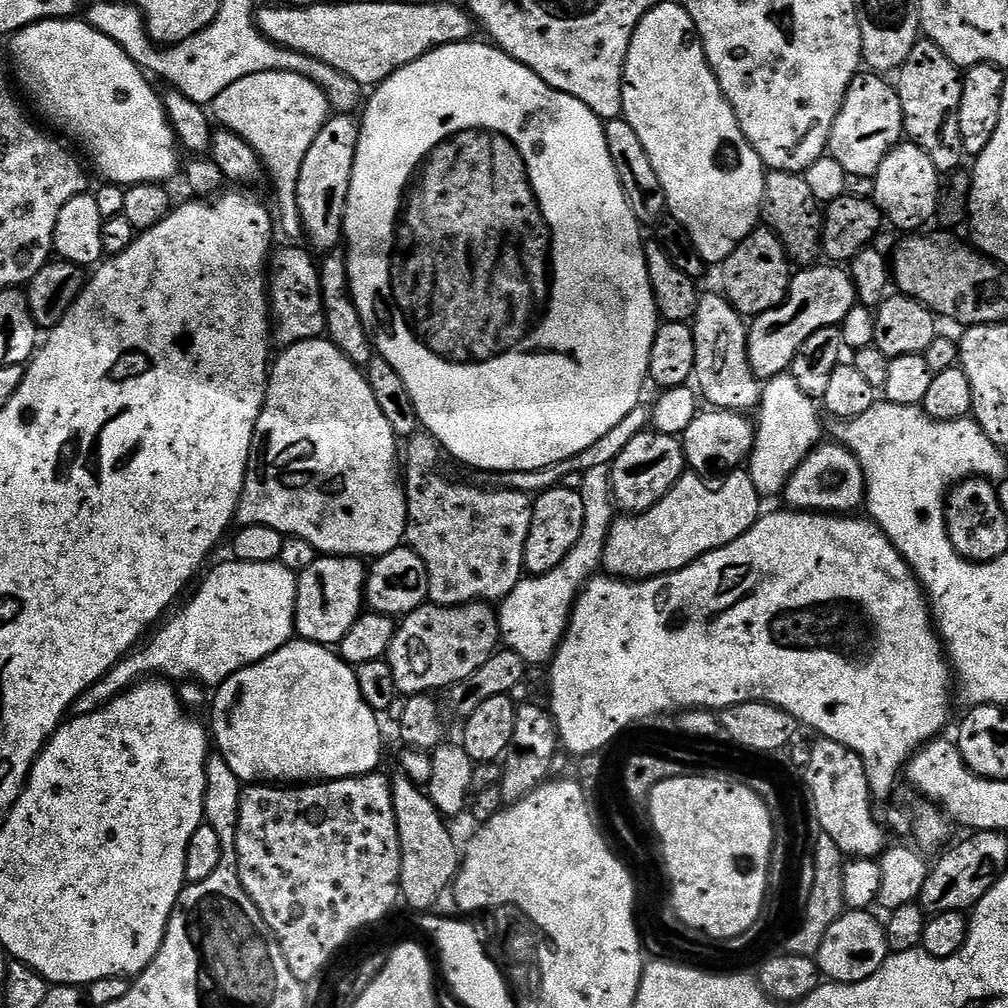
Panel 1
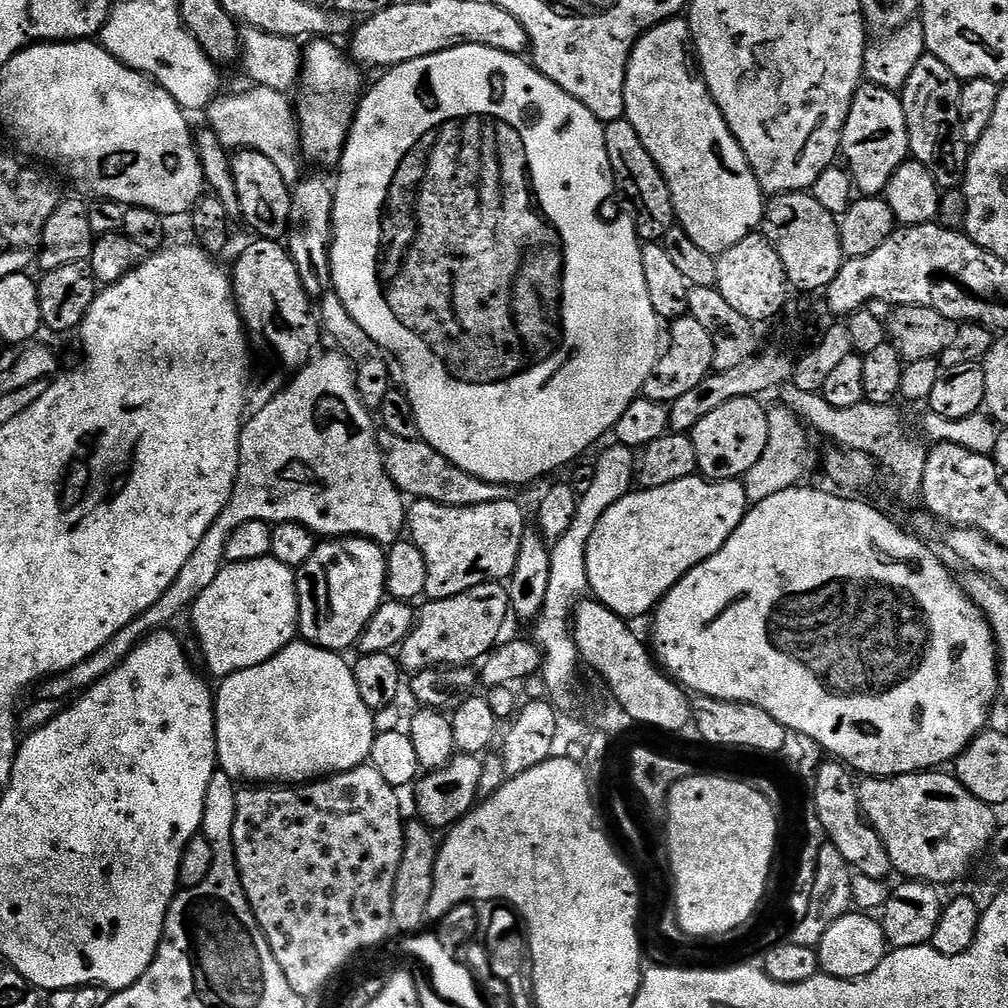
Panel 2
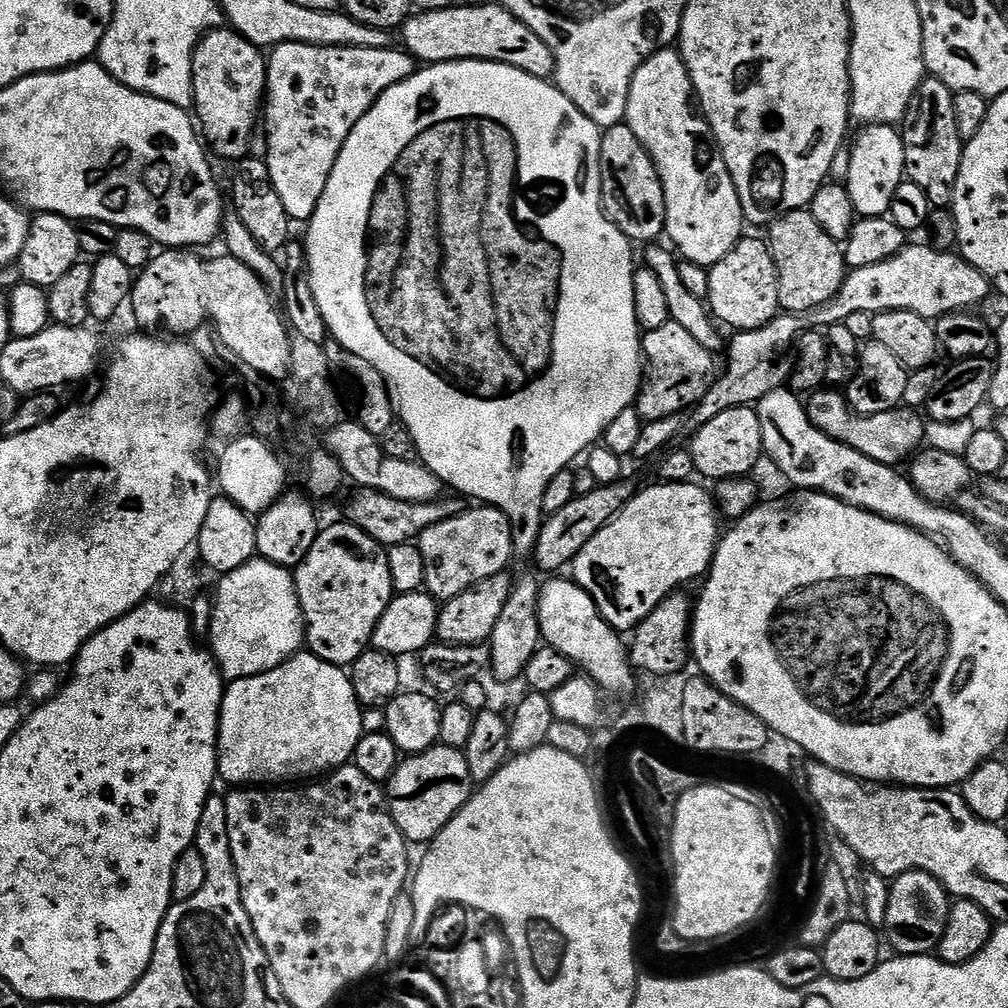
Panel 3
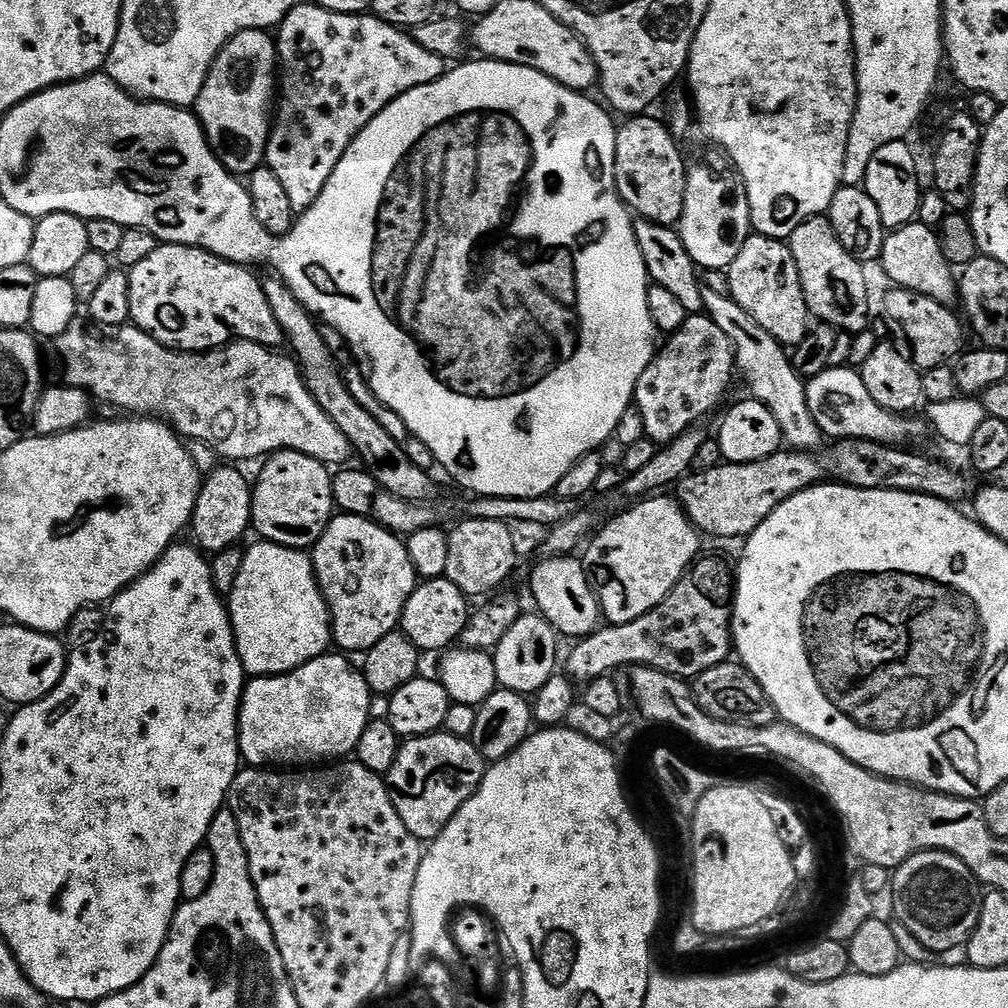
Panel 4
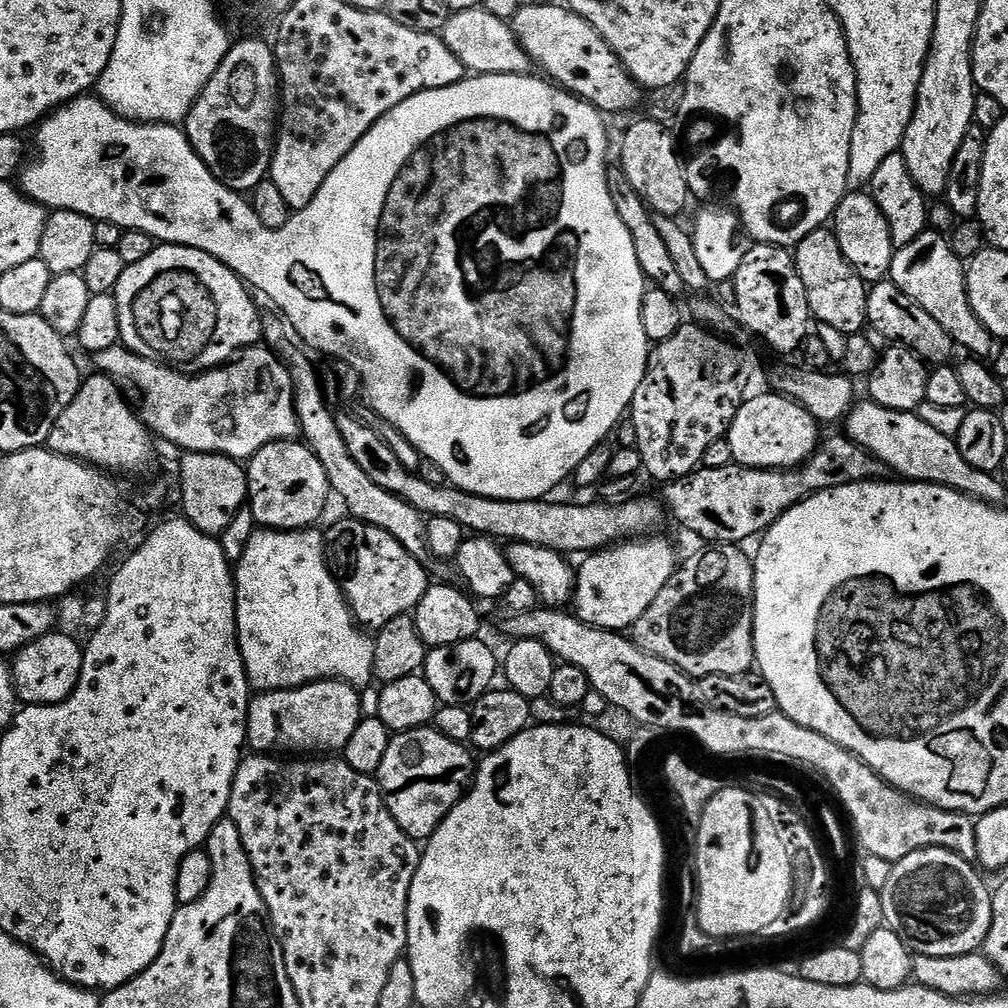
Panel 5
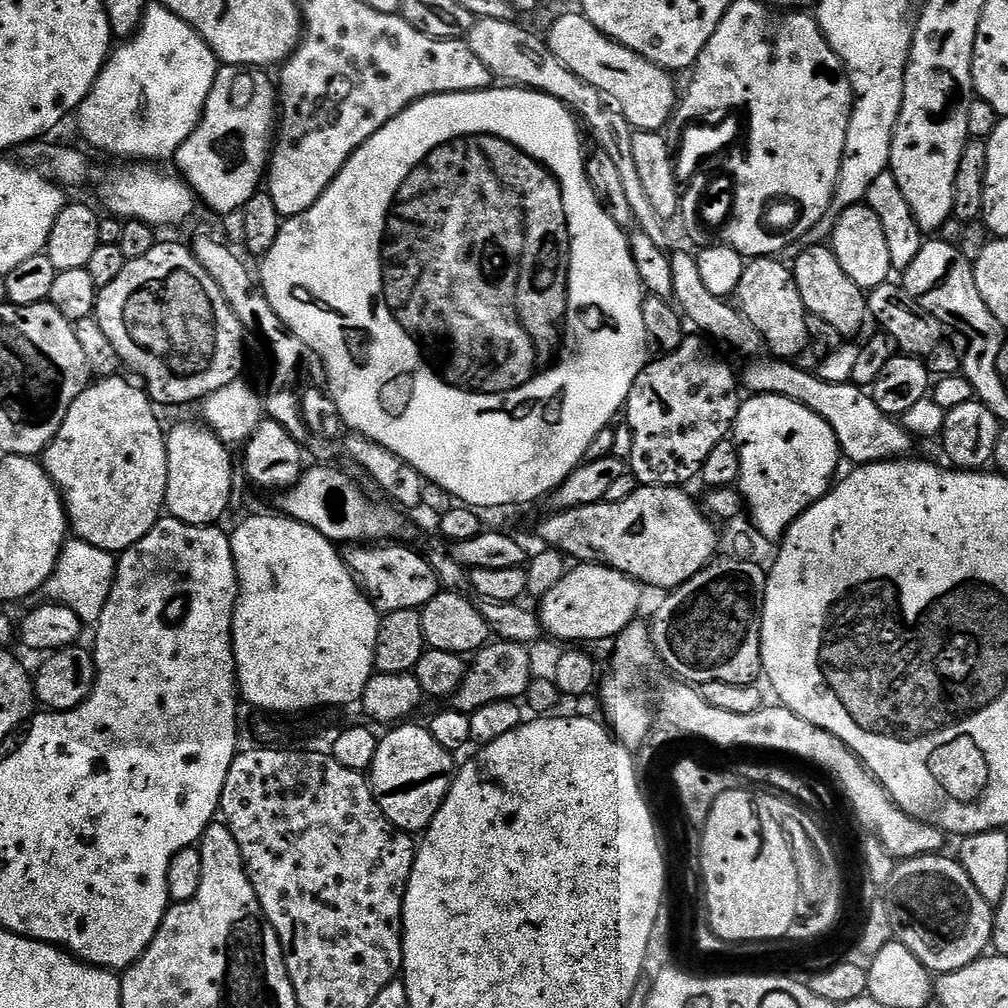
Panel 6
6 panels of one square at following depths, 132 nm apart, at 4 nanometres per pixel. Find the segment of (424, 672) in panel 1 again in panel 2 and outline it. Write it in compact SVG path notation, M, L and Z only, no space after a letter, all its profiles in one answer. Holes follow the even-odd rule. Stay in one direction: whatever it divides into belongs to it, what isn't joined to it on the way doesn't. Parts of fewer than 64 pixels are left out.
M483 584L450 598L428 600L425 608L419 609L412 632L398 649L401 669L415 674L437 666L472 666L483 661L496 647L504 628L504 616L496 612L496 590L496 584Z

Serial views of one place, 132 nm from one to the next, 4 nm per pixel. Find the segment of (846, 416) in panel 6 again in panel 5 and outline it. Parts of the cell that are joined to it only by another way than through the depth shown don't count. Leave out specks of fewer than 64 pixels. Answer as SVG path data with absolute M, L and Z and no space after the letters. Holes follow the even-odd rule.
M864 398L861 404L860 401L853 403L851 411L846 417L846 424L848 424L846 434L855 444L862 446L862 450L870 453L878 463L884 465L885 469L892 470L893 468L897 472L895 475L905 481L917 484L941 484L947 488L952 488L956 492L964 492L975 500L982 500L984 503L993 506L999 505L1003 501L1000 499L1003 498L1004 492L1006 492L1005 485L1001 484L993 473L983 472L974 466L970 466L970 462L966 462L966 458L960 456L955 439L942 434L939 430L934 430L934 427L924 422L916 412L890 410L886 406L874 403L870 398Z

